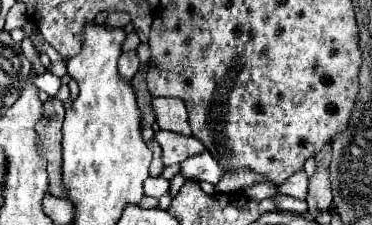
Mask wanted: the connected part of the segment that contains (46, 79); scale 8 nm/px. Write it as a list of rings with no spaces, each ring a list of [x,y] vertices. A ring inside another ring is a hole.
[[[50,70],[48,72],[44,72],[40,78],[36,78],[36,86],[42,90],[42,92],[46,92],[48,96],[56,96],[58,94],[58,88],[60,88],[60,78],[58,76],[54,76]]]

